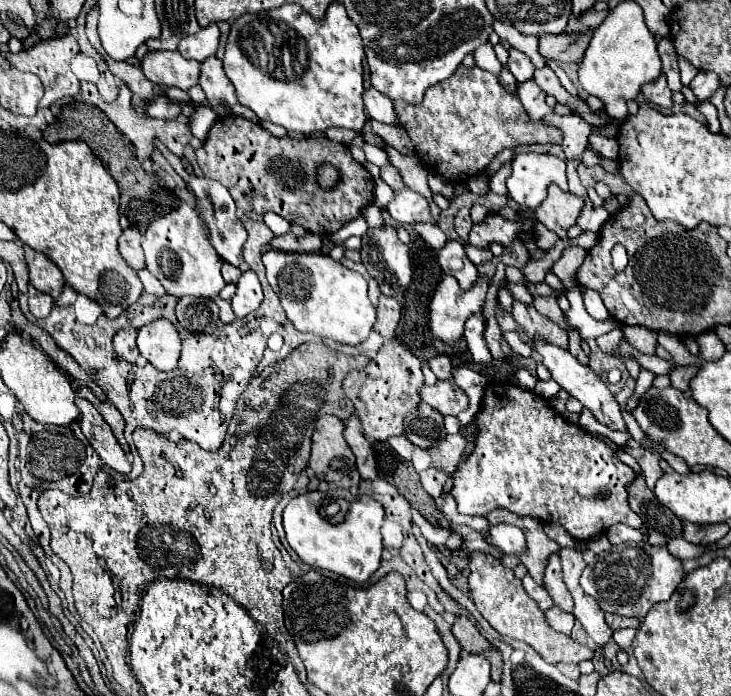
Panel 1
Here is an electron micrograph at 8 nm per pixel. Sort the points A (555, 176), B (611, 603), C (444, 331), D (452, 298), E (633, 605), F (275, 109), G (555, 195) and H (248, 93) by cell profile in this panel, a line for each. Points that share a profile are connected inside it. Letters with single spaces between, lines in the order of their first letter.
A
B E
C D
F H
G

